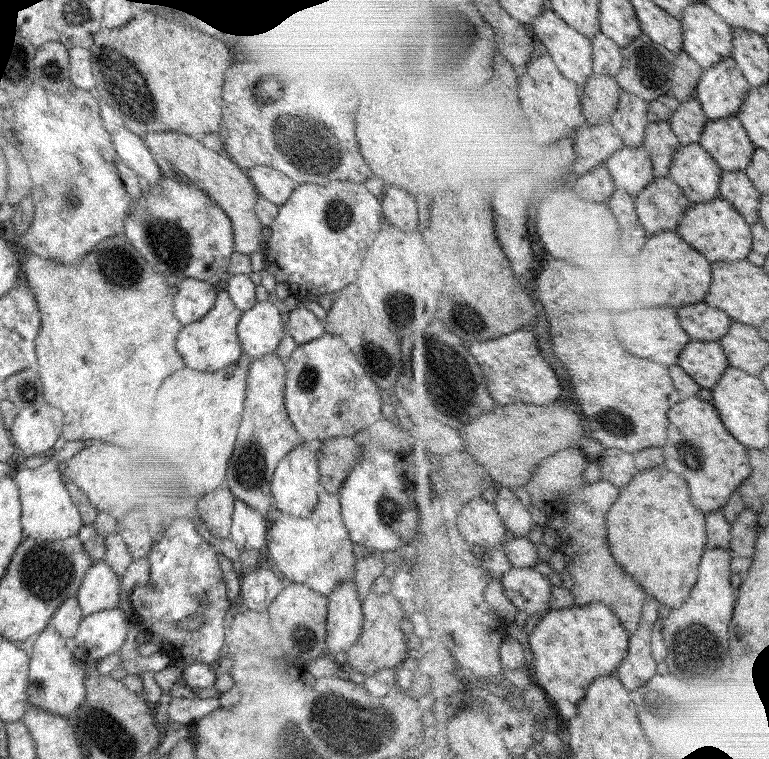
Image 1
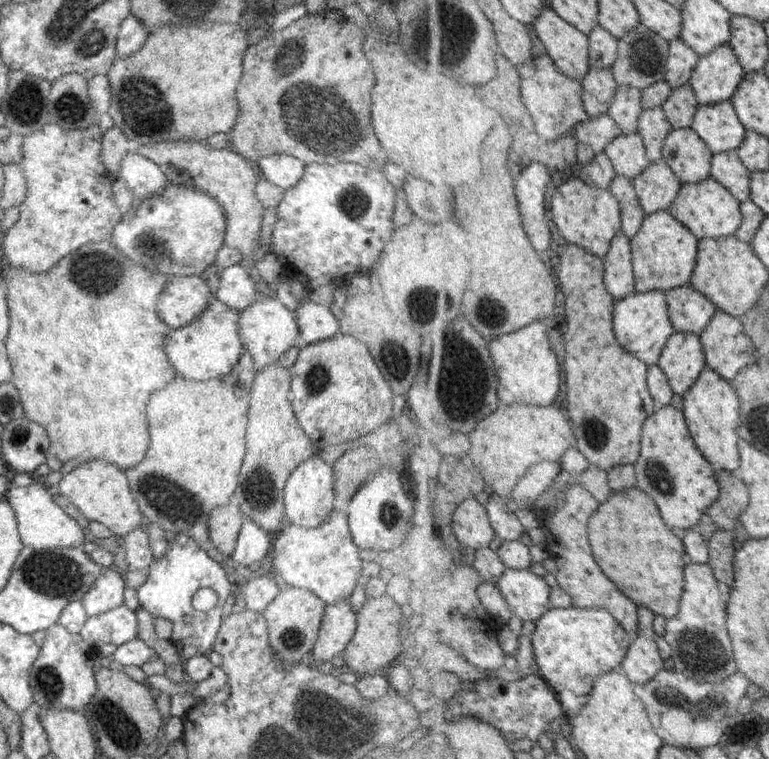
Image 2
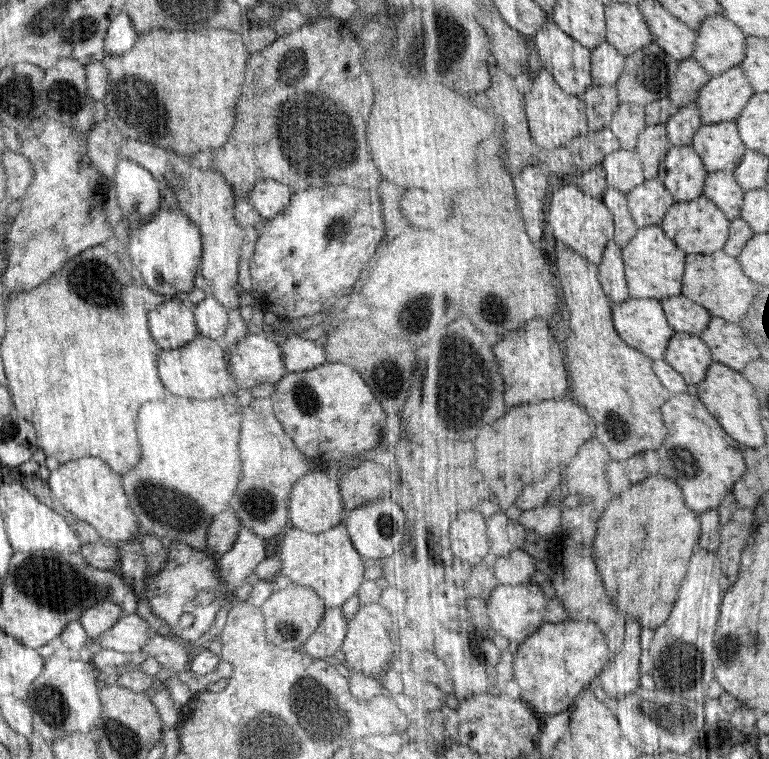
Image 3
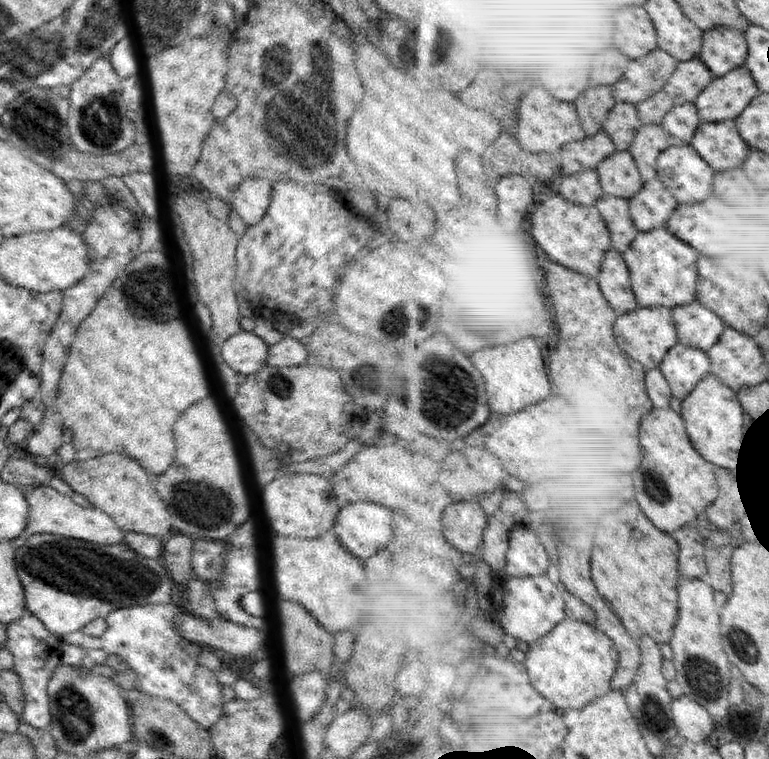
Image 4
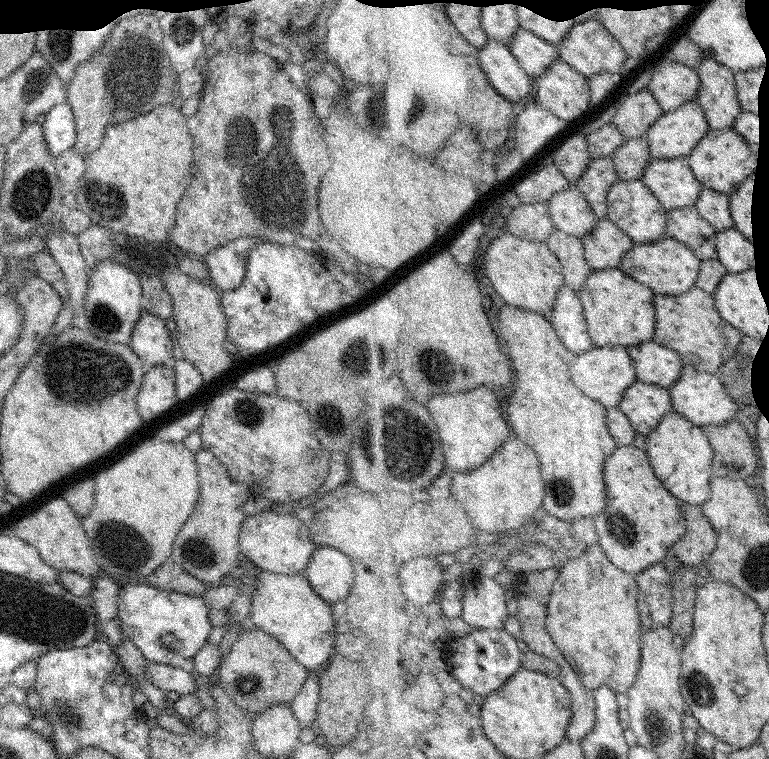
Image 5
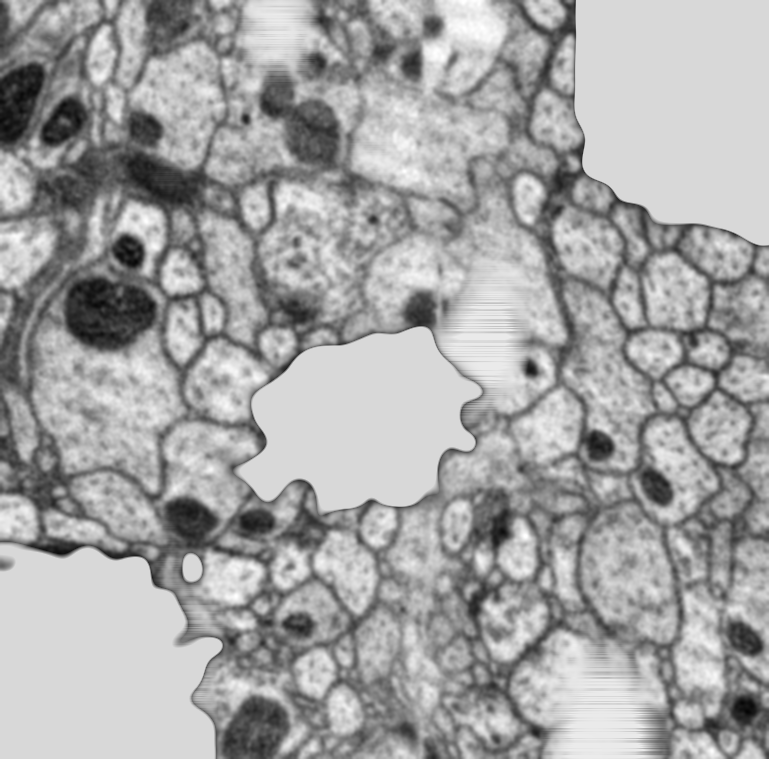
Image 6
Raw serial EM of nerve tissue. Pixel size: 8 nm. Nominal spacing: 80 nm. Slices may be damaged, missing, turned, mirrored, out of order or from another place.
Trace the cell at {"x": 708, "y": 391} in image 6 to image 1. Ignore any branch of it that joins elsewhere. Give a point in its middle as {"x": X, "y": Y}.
{"x": 706, "y": 360}

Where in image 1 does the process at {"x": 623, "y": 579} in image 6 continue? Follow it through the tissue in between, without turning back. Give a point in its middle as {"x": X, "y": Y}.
{"x": 657, "y": 532}

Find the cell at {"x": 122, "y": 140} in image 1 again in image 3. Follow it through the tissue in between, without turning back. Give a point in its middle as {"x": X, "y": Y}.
{"x": 138, "y": 195}

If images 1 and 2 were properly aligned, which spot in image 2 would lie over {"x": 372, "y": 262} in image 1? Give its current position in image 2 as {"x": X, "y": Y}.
{"x": 391, "y": 252}

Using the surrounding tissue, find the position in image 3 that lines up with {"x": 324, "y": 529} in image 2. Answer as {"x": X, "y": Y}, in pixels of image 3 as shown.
{"x": 324, "y": 533}

